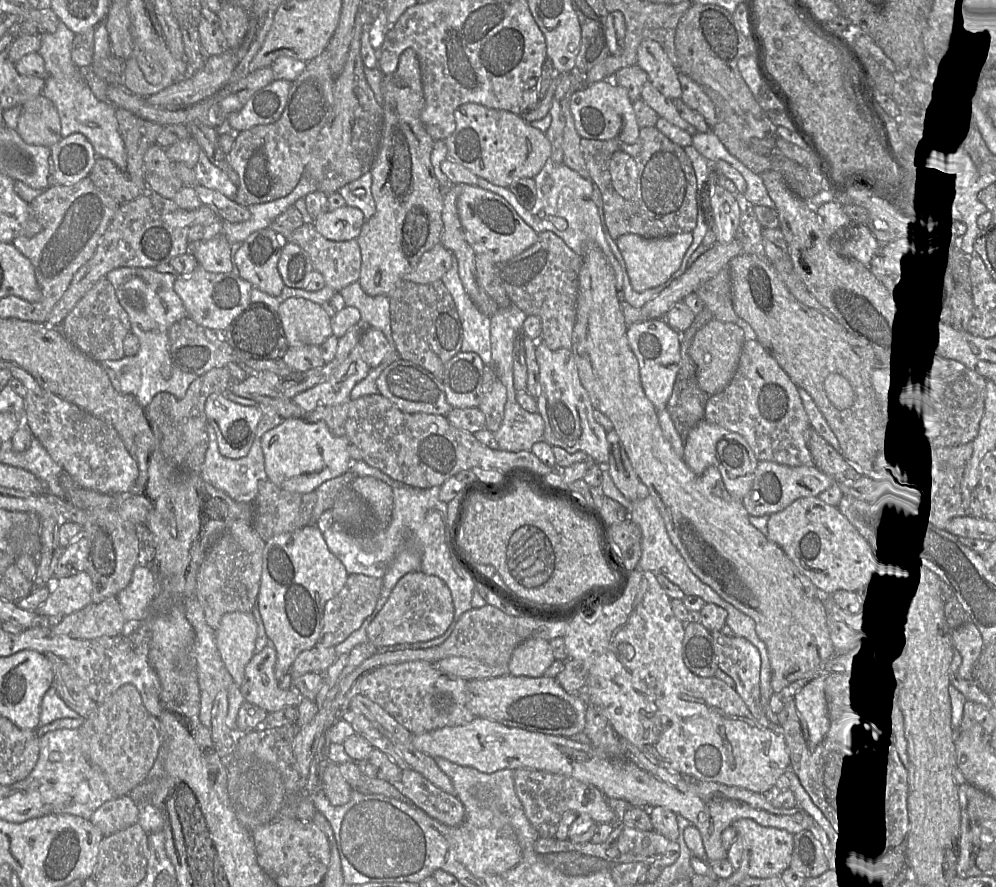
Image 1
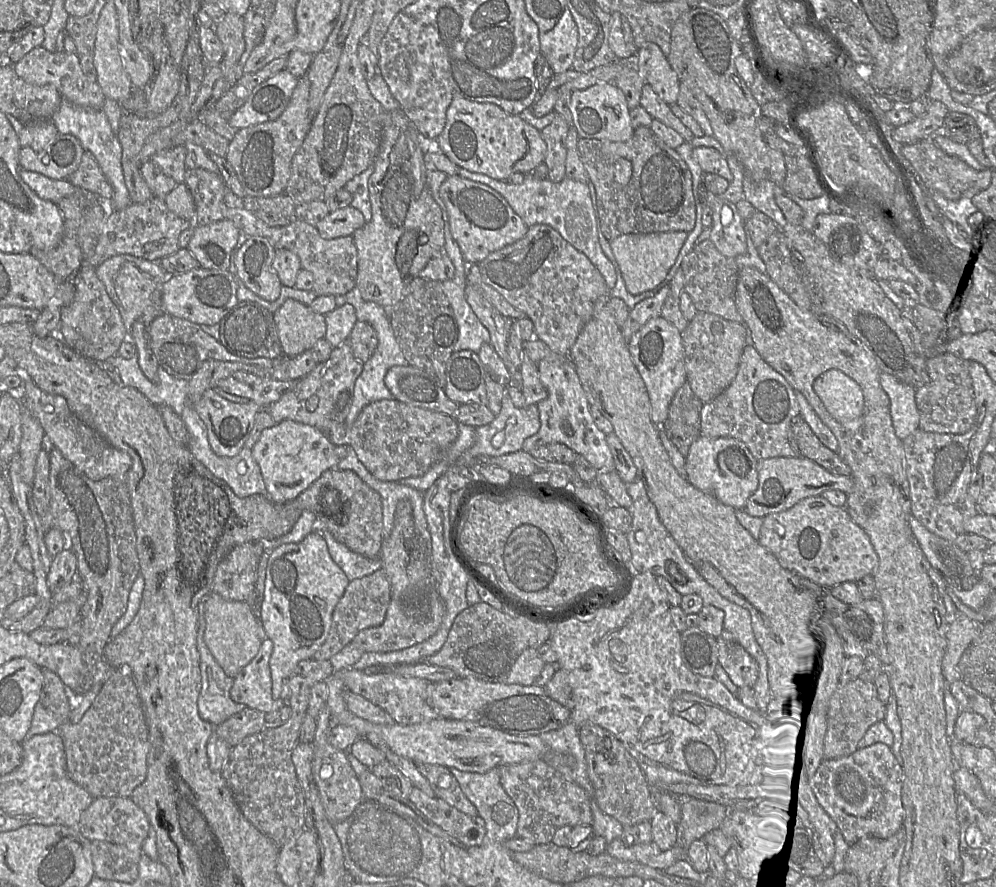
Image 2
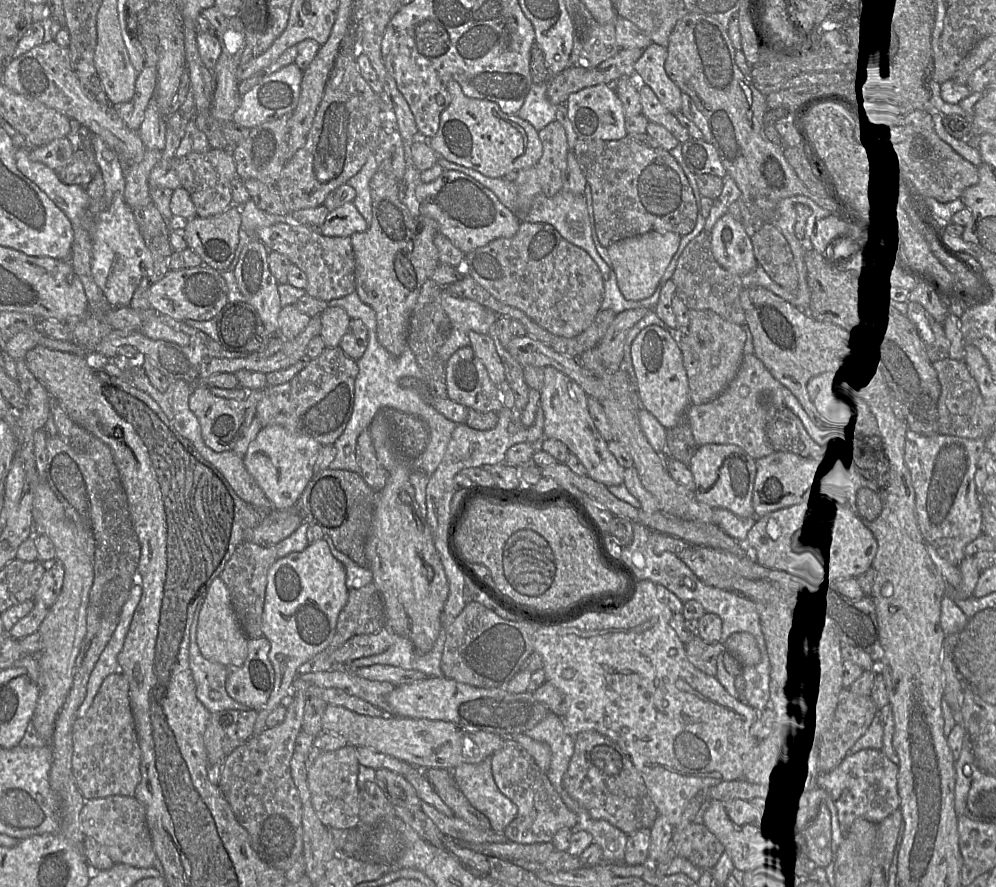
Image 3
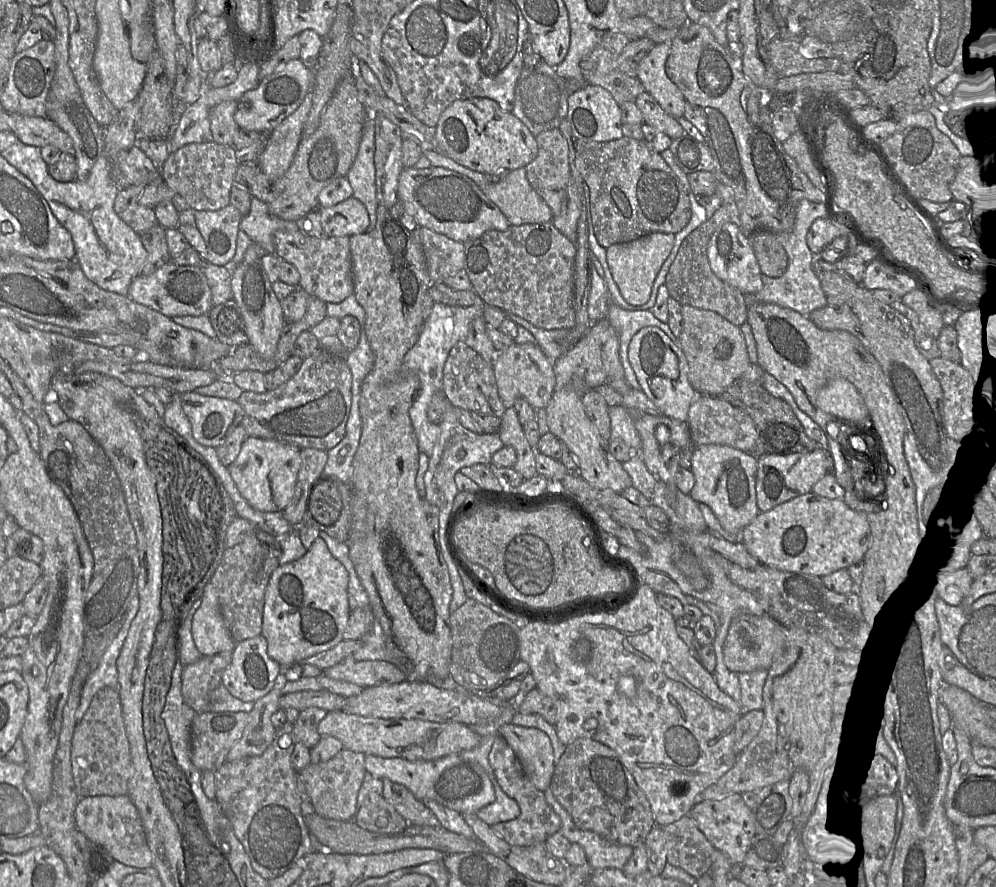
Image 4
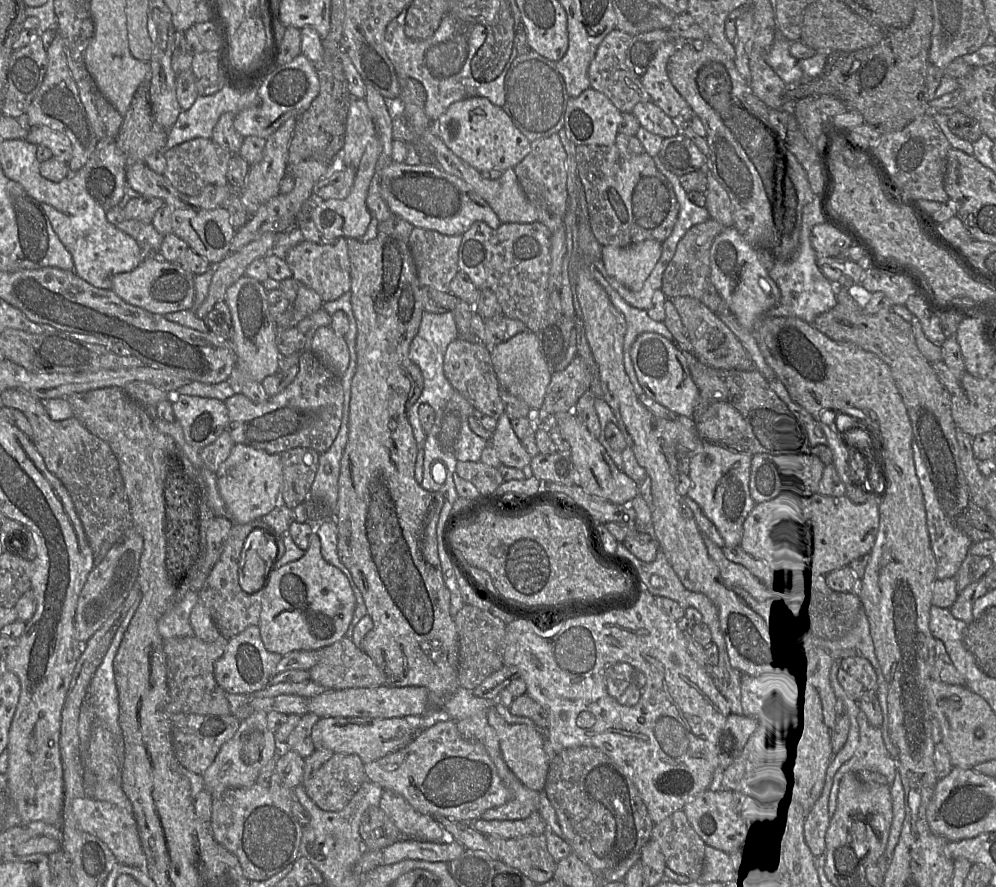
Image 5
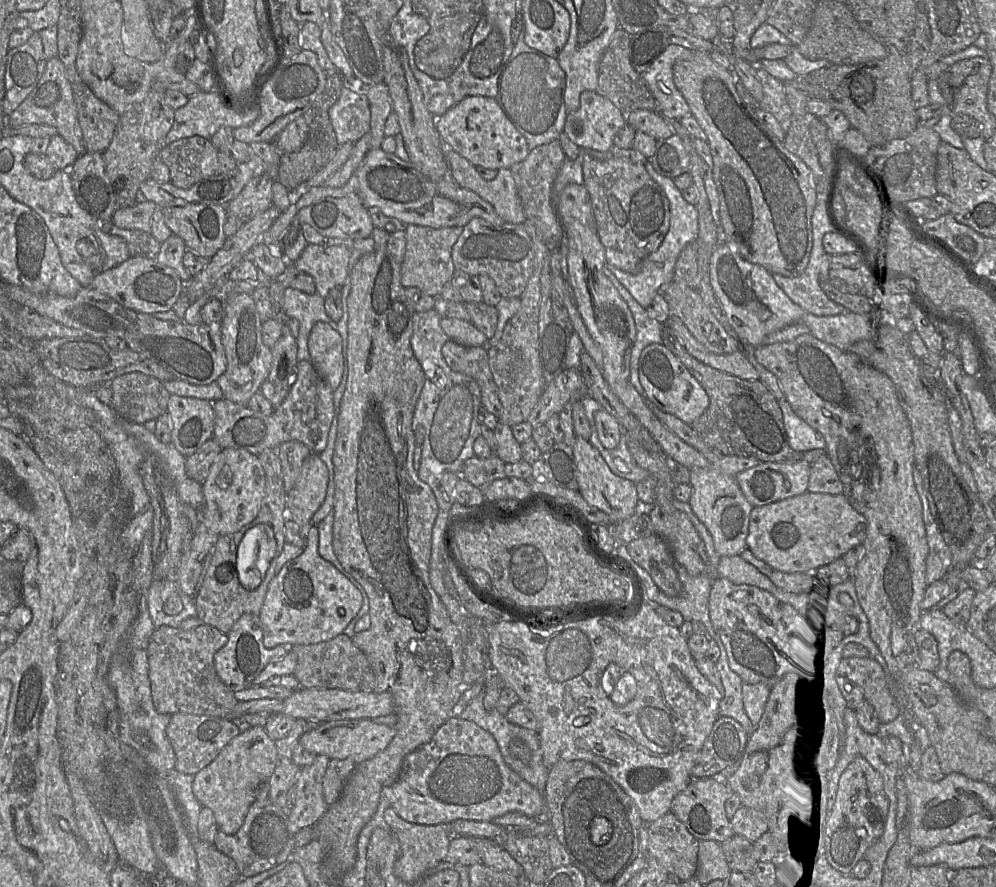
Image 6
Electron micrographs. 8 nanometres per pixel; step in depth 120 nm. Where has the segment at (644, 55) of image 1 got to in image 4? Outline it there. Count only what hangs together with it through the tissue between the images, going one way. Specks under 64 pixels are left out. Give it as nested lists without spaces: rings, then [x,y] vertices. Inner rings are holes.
[[[671,41],[657,43],[640,61],[637,78],[647,91],[670,116],[683,116],[686,100],[680,89],[667,77],[665,64]]]

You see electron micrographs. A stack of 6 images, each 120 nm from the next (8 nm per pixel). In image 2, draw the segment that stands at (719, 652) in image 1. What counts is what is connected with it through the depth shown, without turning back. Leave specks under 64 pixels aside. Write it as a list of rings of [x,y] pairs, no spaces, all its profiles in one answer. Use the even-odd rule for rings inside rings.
[[[716,638],[718,661],[733,683],[740,687],[753,688],[759,674],[758,663],[737,641]]]

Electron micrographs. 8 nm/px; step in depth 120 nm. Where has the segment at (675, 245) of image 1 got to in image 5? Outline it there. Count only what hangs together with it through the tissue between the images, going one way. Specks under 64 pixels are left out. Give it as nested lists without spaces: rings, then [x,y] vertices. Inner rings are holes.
[[[646,240],[626,247],[604,246],[602,261],[607,273],[627,289],[638,292],[662,254],[662,243]]]

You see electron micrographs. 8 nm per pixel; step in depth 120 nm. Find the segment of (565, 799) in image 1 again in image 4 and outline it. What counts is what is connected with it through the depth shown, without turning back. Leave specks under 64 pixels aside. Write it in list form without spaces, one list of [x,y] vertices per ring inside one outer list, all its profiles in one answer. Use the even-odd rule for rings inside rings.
[[[499,734],[494,738],[489,753],[489,763],[502,790],[520,807],[520,814],[517,818],[491,825],[497,835],[510,845],[529,846],[538,842],[546,842],[549,836],[560,830],[560,817],[547,803],[544,792],[539,790],[527,777],[513,749]]]

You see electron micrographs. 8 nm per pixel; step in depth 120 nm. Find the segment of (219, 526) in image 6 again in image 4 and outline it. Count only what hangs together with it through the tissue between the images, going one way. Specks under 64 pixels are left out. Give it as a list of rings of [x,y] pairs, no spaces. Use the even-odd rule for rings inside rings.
[[[247,437],[236,460],[227,468],[243,498],[262,512],[283,511],[294,496],[301,467],[300,448],[272,439]]]

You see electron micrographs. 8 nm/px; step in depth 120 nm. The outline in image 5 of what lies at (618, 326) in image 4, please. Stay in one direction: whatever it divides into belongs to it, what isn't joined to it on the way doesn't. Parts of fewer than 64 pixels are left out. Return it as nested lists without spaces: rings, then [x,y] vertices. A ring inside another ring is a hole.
[[[594,264],[591,265],[591,273],[595,280],[603,287],[615,308],[622,313],[625,318],[627,329],[623,344],[624,367],[635,393],[641,396],[644,394],[644,391],[638,382],[631,360],[631,347],[637,337],[642,333],[653,332],[662,335],[669,341],[674,341],[672,333],[668,330],[664,321],[654,321],[649,317],[646,310],[638,309],[628,304],[619,293],[611,287],[602,274],[595,268]]]

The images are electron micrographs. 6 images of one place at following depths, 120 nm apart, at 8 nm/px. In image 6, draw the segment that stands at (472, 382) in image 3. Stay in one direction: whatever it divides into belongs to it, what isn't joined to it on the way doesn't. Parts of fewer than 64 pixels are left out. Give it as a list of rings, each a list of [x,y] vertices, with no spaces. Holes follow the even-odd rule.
[[[448,340],[441,351],[453,371],[470,376],[478,383],[482,407],[499,419],[502,404],[490,370],[487,346],[465,347]]]

